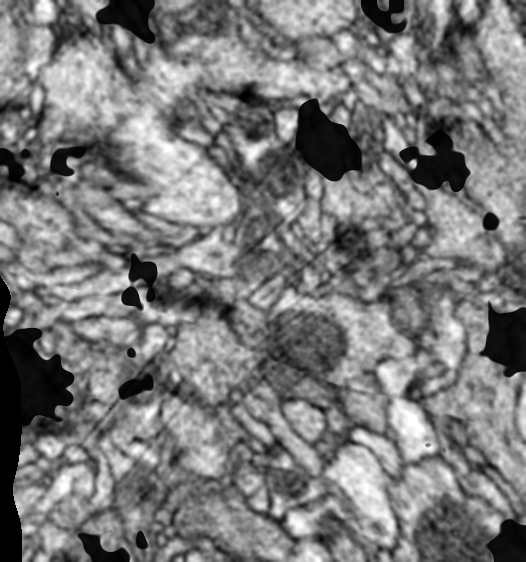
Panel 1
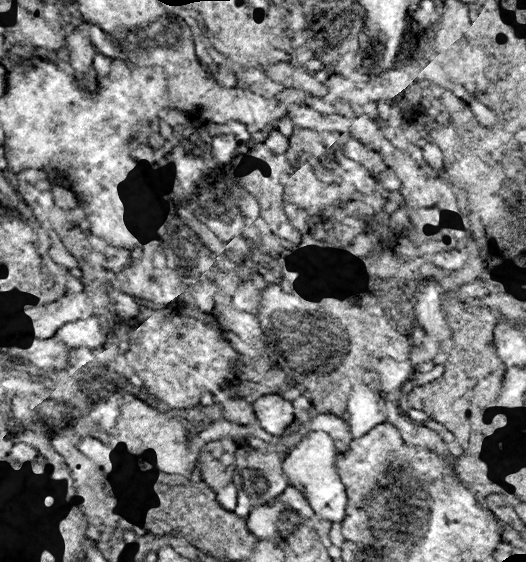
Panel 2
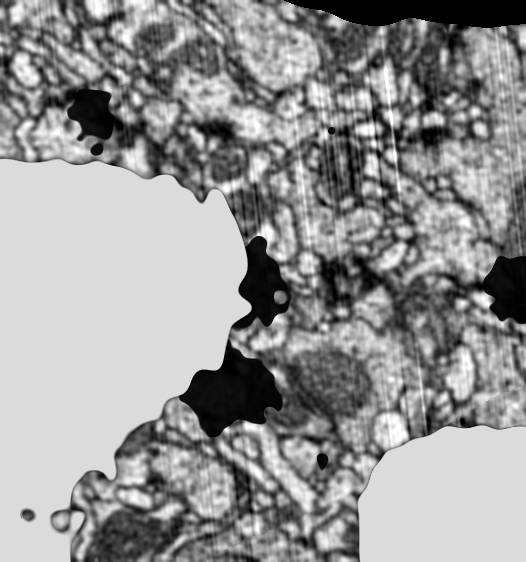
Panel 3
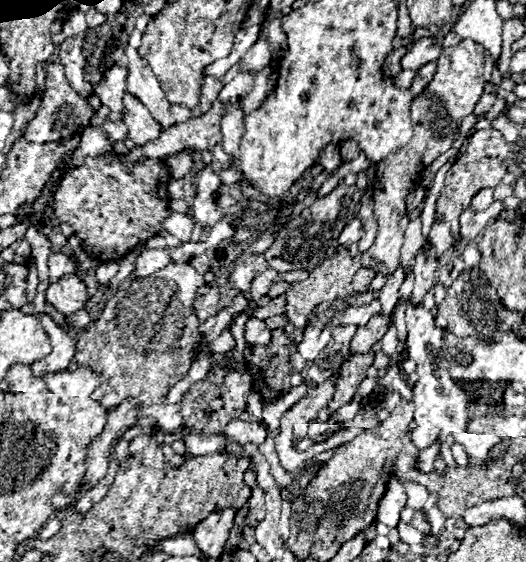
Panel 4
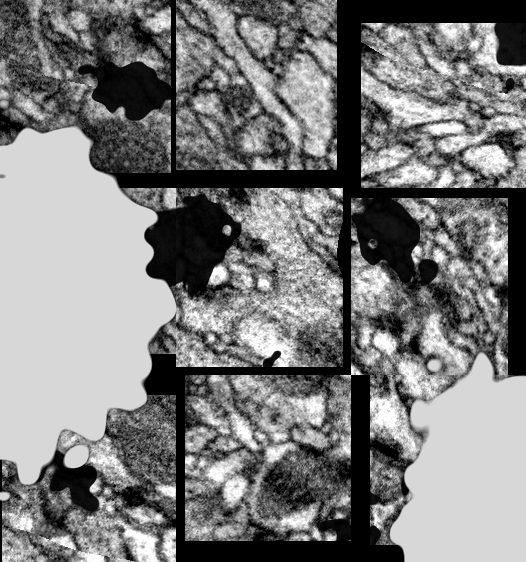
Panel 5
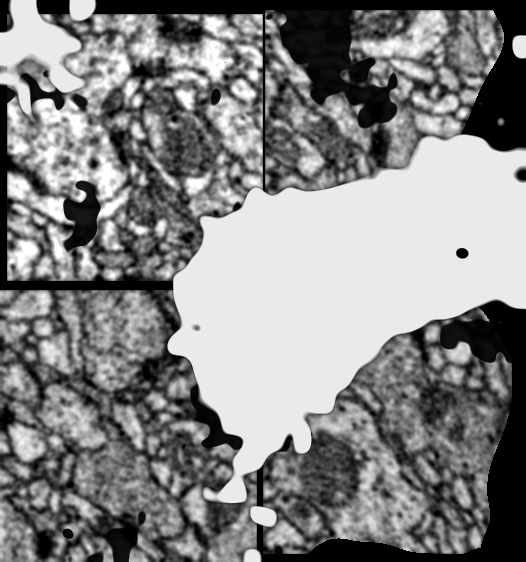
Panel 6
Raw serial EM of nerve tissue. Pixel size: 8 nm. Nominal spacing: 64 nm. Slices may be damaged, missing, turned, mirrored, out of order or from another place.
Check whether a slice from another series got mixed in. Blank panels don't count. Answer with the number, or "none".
none

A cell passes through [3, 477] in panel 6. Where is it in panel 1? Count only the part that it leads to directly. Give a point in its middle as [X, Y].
[69, 513]

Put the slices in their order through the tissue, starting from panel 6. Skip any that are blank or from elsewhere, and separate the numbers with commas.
6, 4, 2, 1, 3, 5

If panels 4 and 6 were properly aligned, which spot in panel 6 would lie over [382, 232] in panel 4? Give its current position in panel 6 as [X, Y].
[199, 62]

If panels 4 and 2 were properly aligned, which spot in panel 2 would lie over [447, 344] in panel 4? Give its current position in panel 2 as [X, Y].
[360, 66]

